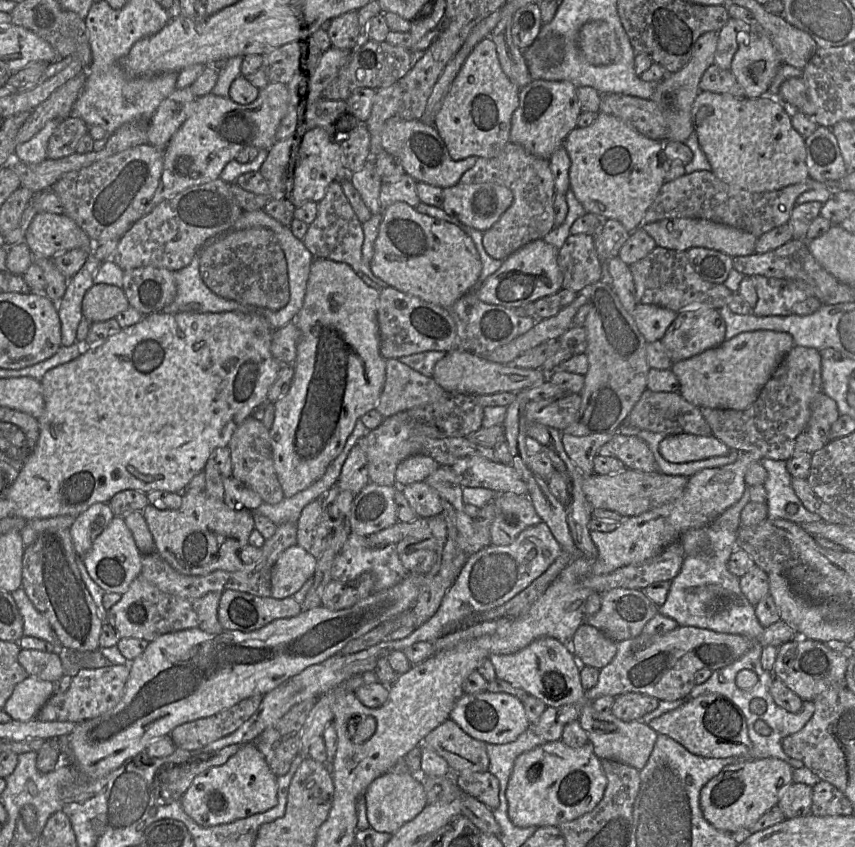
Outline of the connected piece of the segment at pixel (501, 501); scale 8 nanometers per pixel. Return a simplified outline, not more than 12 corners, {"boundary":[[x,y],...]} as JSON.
{"boundary":[[497,493],[491,545],[542,522],[527,495]]}

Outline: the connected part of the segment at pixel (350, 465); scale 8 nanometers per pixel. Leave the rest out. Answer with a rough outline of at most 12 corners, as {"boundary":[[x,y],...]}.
{"boundary":[[356,443],[337,484],[355,497],[369,482],[367,456]]}

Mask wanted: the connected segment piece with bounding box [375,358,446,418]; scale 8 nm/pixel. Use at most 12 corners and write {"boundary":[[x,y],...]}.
{"boundary":[[392,358],[376,405],[384,418],[446,394]]}

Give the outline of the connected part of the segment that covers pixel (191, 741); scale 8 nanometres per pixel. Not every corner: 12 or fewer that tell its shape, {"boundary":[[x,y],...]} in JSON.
{"boundary":[[261,695],[212,716],[181,724],[168,736],[196,751],[236,731]]}

